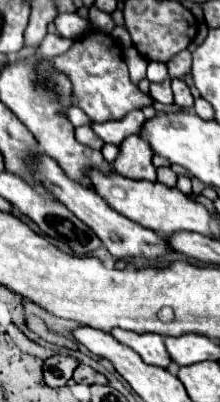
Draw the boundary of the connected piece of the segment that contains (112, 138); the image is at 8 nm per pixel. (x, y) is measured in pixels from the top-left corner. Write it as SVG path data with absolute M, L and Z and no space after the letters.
M134 110L134 112L130 112L130 114L128 114L126 118L122 118L122 120L110 120L110 122L102 122L102 124L92 122L90 128L92 128L104 142L110 142L110 144L116 144L116 146L118 146L126 136L138 134L138 128L140 128L142 120L146 120L144 114L142 114L142 110Z

